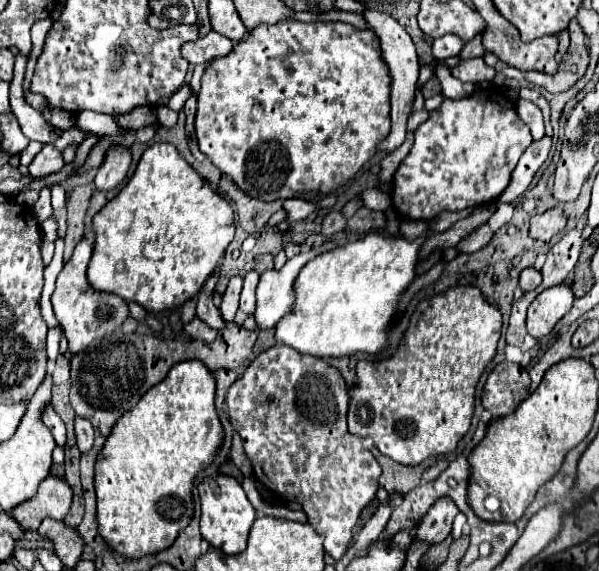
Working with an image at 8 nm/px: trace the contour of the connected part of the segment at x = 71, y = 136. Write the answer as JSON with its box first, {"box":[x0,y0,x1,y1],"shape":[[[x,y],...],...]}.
{"box":[55,126,87,150],"shape":[[[71,126],[69,130],[65,130],[65,132],[61,134],[61,138],[55,142],[55,146],[57,146],[59,150],[63,150],[65,146],[69,146],[69,144],[73,144],[73,142],[81,144],[81,142],[85,140],[85,136],[87,136],[87,134],[83,134],[77,126]]]}

